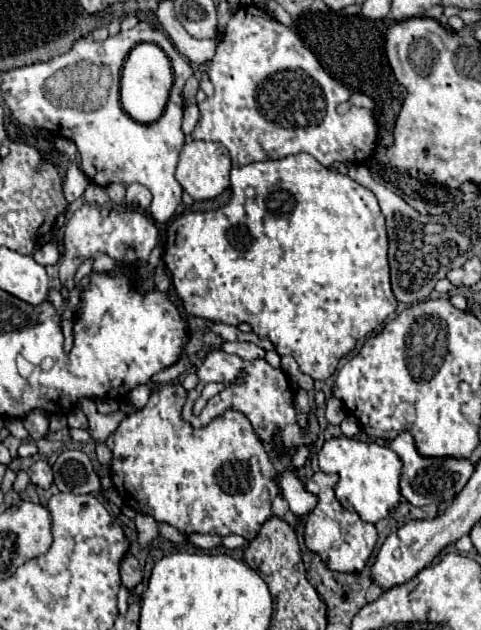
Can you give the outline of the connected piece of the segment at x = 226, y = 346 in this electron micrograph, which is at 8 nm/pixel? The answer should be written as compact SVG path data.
M222 341L220 345L204 345L198 351L198 357L204 359L210 351L226 351L226 353L234 353L242 359L260 359L264 357L264 349L260 349L254 343L230 343L230 341Z

